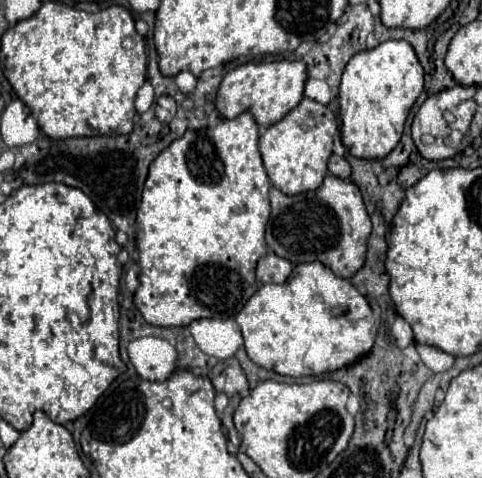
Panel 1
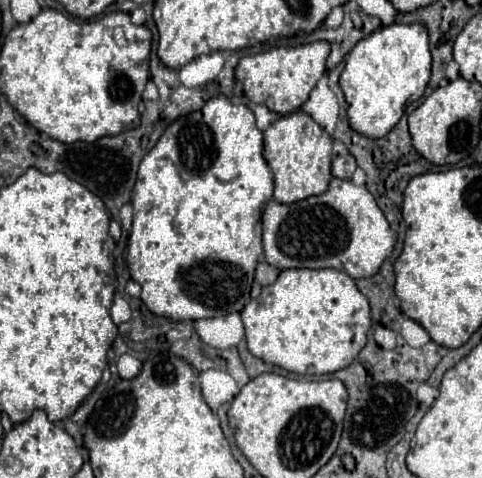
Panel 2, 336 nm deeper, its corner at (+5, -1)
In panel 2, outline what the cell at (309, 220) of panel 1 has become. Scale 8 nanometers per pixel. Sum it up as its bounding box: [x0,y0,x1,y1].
[262,178,396,278]

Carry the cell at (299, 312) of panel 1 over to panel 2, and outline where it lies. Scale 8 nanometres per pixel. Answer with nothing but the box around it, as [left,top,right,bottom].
[242,270,370,376]

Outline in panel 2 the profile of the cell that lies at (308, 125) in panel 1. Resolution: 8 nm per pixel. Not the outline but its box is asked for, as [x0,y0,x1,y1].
[264,110,332,204]

